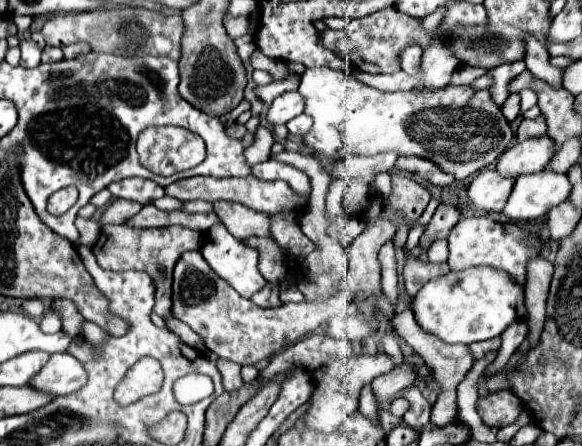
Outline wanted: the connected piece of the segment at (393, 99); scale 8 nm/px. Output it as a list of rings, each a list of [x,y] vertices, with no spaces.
[[[330,67],[306,69],[300,79],[300,95],[304,99],[304,113],[314,119],[312,129],[302,137],[302,143],[312,149],[312,155],[324,157],[326,171],[332,171],[332,165],[354,157],[354,155],[378,155],[392,151],[396,155],[416,155],[436,163],[444,173],[450,173],[456,181],[464,181],[474,175],[488,163],[496,161],[512,141],[510,123],[504,119],[500,107],[492,101],[488,89],[474,91],[472,87],[448,85],[436,91],[378,91],[346,71],[336,71]]]

